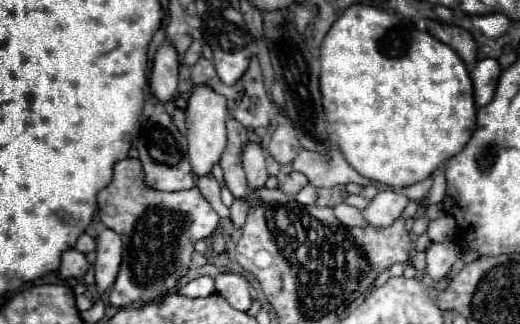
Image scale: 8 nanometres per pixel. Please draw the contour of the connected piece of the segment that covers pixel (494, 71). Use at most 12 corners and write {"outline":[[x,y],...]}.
{"outline":[[481,59],[471,71],[477,107],[493,99],[501,67]]}

